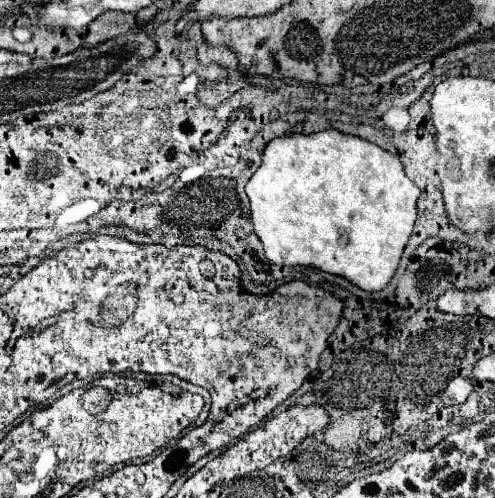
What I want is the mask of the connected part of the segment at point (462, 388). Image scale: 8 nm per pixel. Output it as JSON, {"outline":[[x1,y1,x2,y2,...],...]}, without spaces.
{"outline":[[454,377,448,387,444,389,444,393,440,395,442,403,446,407,452,407,452,405,460,405,460,403,466,403,468,395,472,393,472,383,464,377]]}

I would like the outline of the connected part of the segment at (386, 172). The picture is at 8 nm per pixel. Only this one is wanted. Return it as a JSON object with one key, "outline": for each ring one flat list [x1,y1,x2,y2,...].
{"outline":[[326,129,310,135,294,133,272,139,264,149,258,171,246,185,246,195,250,199,254,233,272,263,310,265,326,273,342,275,372,293,382,291,398,267,416,221,420,189,406,177,398,157,356,135]]}

